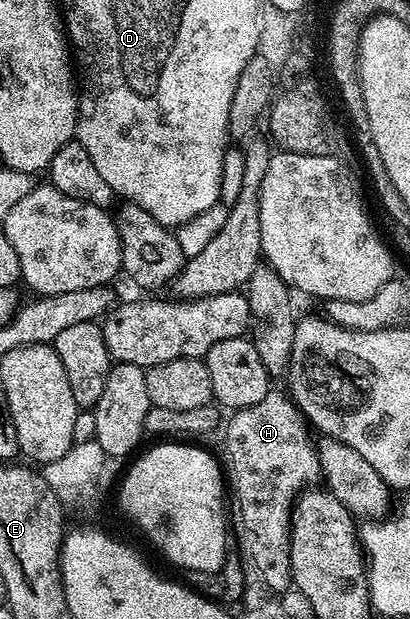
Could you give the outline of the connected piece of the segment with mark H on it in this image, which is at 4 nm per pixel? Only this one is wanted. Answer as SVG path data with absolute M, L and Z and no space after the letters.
M271 390L267 396L260 398L260 402L256 402L256 406L248 406L247 408L237 409L233 413L234 416L230 421L225 421L224 432L226 428L226 437L222 440L222 452L226 455L226 464L224 460L224 476L230 484L234 487L234 500L238 503L238 530L236 530L237 549L241 553L243 560L252 562L252 566L257 566L258 572L262 573L264 582L268 582L271 593L281 594L293 585L292 578L292 562L290 561L290 518L294 511L294 501L307 491L311 486L317 485L322 480L322 467L320 466L320 458L318 457L318 449L316 447L315 437L310 437L312 428L304 419L301 412L292 403L291 397L285 391L278 392L278 390Z

